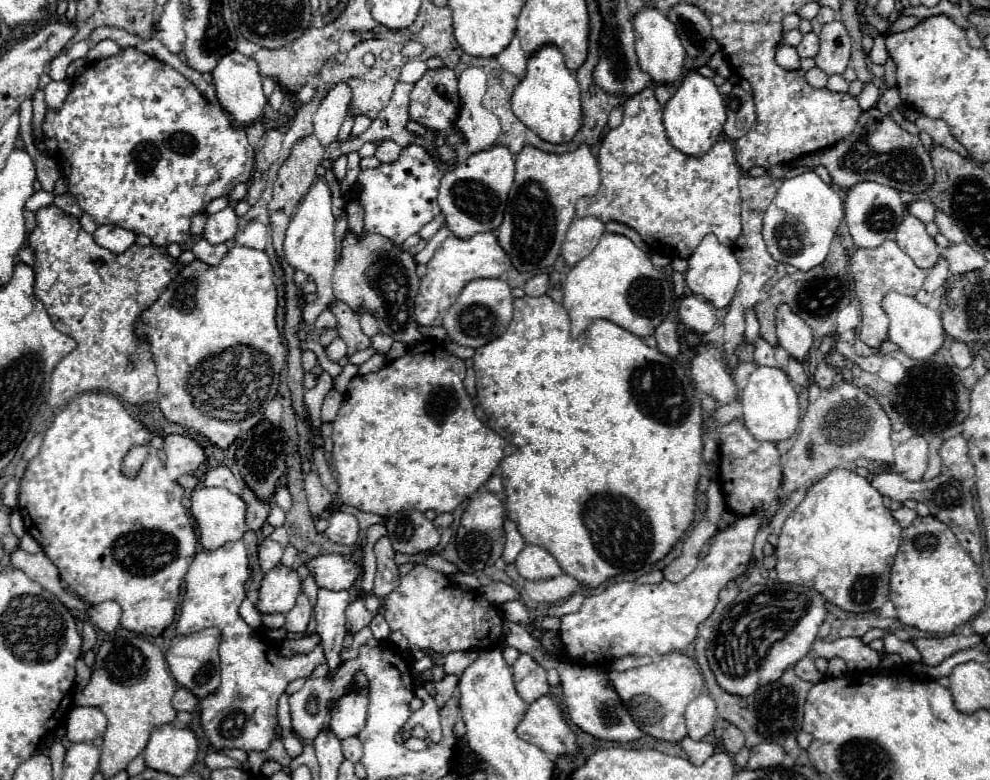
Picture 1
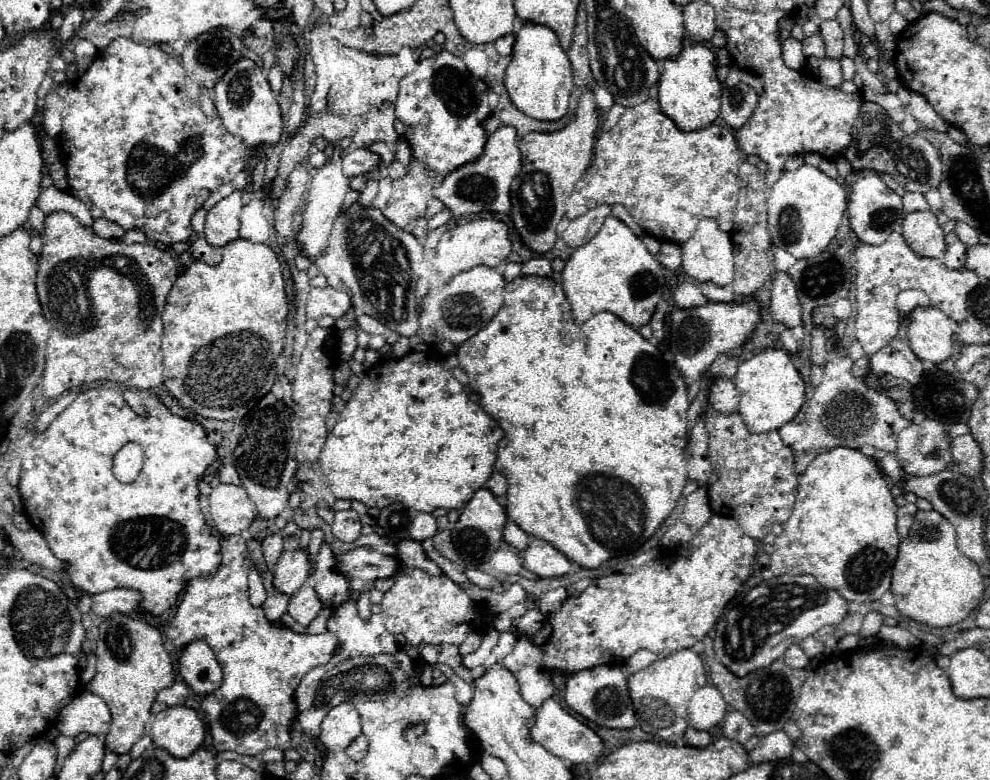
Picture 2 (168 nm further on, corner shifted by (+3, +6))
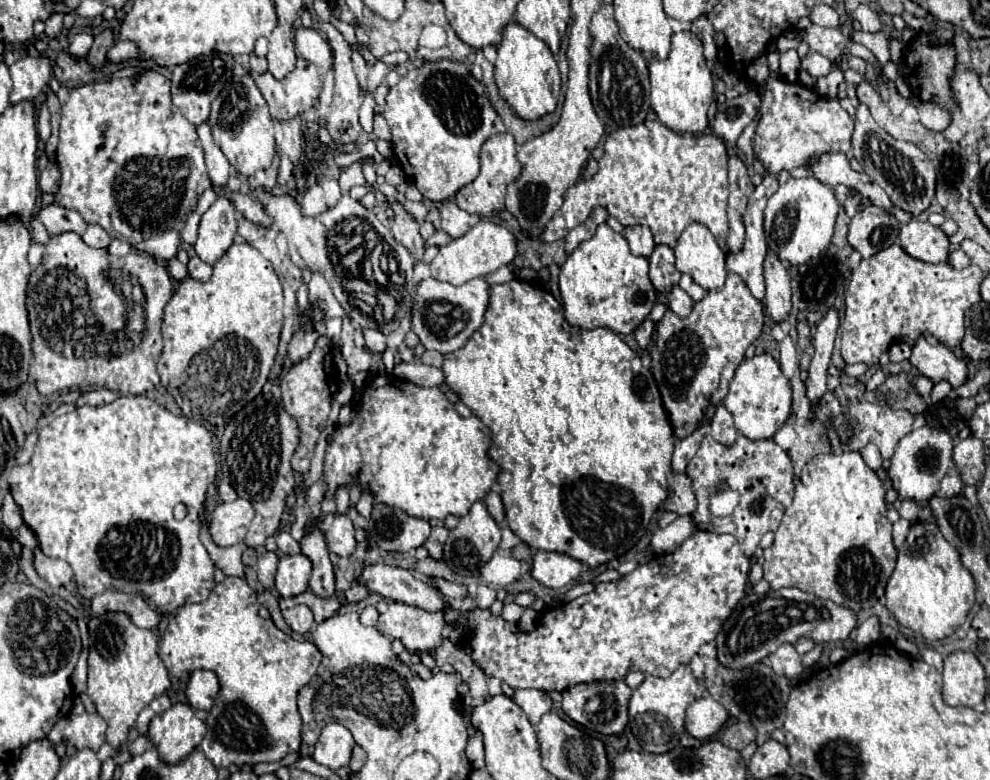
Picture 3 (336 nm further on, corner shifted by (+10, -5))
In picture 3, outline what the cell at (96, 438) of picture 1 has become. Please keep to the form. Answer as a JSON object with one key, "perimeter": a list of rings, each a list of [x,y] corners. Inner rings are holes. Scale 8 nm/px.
{"perimeter":[[[121,396],[115,402],[105,404],[105,406],[81,406],[81,408],[75,408],[73,412],[69,412],[65,416],[59,416],[49,426],[45,426],[39,432],[33,458],[25,466],[15,466],[11,470],[9,486],[11,486],[11,494],[13,494],[15,502],[17,502],[17,506],[21,508],[23,522],[37,536],[41,552],[45,556],[61,558],[61,560],[71,564],[73,574],[75,574],[75,582],[77,582],[77,592],[83,598],[91,600],[97,594],[117,590],[117,592],[125,592],[125,594],[143,596],[159,612],[173,612],[175,608],[179,608],[179,606],[183,606],[187,602],[203,602],[203,600],[207,600],[211,588],[215,586],[215,580],[213,580],[215,564],[213,564],[211,556],[207,554],[205,546],[199,540],[199,528],[201,528],[199,512],[201,512],[201,508],[205,504],[207,486],[215,480],[215,472],[217,472],[217,462],[215,462],[215,456],[213,456],[213,442],[211,442],[209,430],[203,424],[187,420],[183,416],[171,414],[167,408],[161,408],[159,404],[155,404],[147,396]],[[179,504],[185,506],[185,516],[183,518],[175,516],[175,508]]]}

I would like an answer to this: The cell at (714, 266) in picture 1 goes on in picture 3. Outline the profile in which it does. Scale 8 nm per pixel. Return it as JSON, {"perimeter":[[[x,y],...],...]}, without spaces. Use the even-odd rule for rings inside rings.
{"perimeter":[[[689,224],[673,250],[677,258],[675,266],[681,274],[689,274],[707,292],[723,288],[727,278],[725,252],[717,246],[707,226]]]}

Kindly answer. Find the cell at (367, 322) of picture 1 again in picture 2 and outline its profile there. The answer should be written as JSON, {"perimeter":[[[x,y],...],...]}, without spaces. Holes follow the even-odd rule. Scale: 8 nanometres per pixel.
{"perimeter":[[[358,315],[358,329],[366,331],[368,335],[386,335],[388,333],[388,329],[380,321],[368,315]]]}

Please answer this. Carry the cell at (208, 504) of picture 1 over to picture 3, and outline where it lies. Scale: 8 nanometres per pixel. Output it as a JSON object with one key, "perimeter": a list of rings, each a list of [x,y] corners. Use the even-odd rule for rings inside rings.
{"perimeter":[[[237,498],[235,502],[219,504],[213,510],[209,522],[209,530],[215,544],[221,548],[241,544],[251,520],[253,520],[253,506],[247,500]]]}

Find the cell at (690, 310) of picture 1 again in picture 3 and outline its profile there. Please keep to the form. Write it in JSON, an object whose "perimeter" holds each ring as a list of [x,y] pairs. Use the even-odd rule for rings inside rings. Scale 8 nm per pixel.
{"perimeter":[[[675,286],[669,294],[669,310],[673,310],[679,318],[687,318],[693,308],[693,300],[689,298],[687,292],[683,292],[679,286]]]}

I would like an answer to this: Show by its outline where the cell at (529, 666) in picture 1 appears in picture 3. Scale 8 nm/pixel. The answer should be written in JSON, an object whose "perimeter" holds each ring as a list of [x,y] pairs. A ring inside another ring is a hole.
{"perimeter":[[[515,690],[513,700],[527,714],[533,726],[537,726],[541,716],[551,710],[551,698],[543,690]]]}

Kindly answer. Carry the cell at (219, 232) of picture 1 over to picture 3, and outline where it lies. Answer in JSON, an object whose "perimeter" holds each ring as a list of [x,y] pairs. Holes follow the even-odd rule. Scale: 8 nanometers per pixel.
{"perimeter":[[[219,196],[217,202],[201,216],[199,238],[195,242],[197,256],[207,264],[215,264],[233,244],[235,232],[237,232],[235,208],[229,198]]]}

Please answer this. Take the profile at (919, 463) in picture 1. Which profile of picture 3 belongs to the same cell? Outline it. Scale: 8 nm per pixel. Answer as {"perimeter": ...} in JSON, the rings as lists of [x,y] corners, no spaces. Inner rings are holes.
{"perimeter":[[[923,426],[919,430],[909,432],[899,440],[895,446],[895,454],[891,458],[889,466],[889,478],[893,482],[893,488],[901,498],[911,498],[919,504],[927,504],[933,496],[955,496],[961,490],[961,478],[959,470],[953,464],[951,450],[953,450],[953,438],[947,432]]]}

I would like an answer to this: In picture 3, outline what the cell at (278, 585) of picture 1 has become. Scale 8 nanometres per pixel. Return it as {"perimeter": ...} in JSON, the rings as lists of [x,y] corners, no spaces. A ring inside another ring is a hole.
{"perimeter":[[[281,556],[275,574],[275,588],[283,598],[297,596],[307,590],[307,580],[311,576],[311,562],[307,556]]]}

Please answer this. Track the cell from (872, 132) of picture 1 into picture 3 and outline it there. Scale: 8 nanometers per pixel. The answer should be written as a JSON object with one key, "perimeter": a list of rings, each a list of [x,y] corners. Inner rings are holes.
{"perimeter":[[[859,104],[855,114],[855,132],[851,138],[853,158],[863,166],[865,174],[875,180],[891,198],[891,202],[911,214],[921,214],[929,208],[935,196],[935,168],[931,160],[911,142],[891,138],[869,114],[865,104]]]}

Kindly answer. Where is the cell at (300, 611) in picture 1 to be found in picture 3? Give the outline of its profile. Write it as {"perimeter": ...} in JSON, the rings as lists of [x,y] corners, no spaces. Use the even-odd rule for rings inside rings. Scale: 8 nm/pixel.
{"perimeter":[[[303,604],[285,610],[283,618],[291,626],[291,630],[301,634],[301,636],[305,636],[311,630],[311,626],[313,626],[313,612],[307,606],[303,606]]]}

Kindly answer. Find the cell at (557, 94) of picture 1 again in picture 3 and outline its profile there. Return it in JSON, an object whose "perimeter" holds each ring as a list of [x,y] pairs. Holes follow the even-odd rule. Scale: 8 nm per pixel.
{"perimeter":[[[509,24],[503,30],[501,46],[497,46],[497,62],[495,62],[495,82],[501,98],[515,110],[515,114],[523,120],[543,118],[557,108],[561,76],[557,62],[543,40],[533,36],[519,24]]]}

